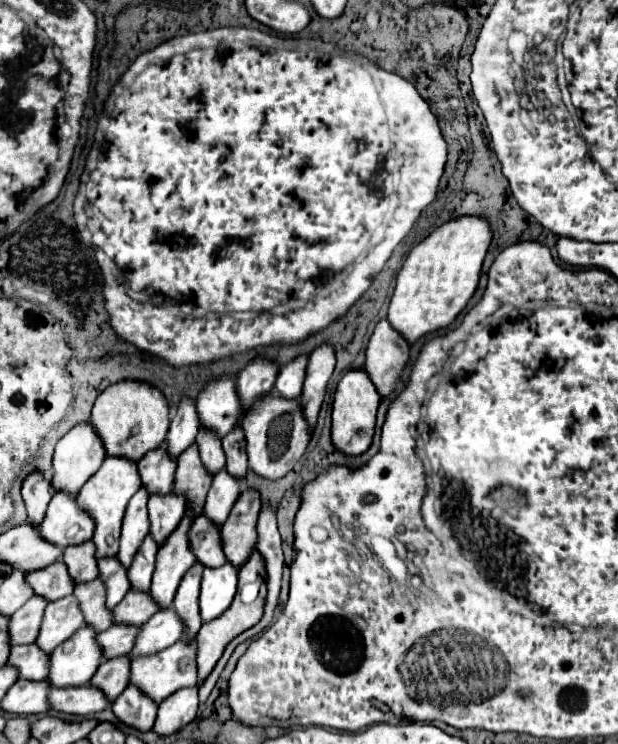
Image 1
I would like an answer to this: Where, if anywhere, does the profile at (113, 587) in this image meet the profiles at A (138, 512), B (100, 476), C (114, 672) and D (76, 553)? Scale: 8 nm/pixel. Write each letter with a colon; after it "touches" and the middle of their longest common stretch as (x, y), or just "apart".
A: touches (121, 561)
B: touches (107, 555)
C: apart
D: touches (98, 567)

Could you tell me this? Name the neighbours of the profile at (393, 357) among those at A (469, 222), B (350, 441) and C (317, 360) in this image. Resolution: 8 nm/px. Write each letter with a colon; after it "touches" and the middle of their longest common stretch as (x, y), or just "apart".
A: touches (398, 330)
B: touches (372, 382)
C: apart

